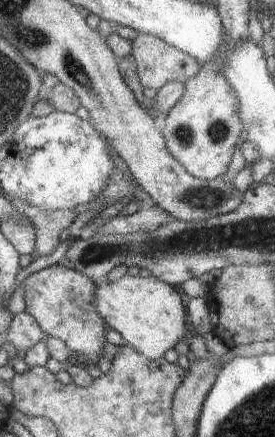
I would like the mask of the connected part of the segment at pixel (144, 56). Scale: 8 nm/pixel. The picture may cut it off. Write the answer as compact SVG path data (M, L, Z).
M137 34L131 41L131 55L136 59L142 88L158 91L168 81L185 83L198 75L201 67L200 63L196 63L196 59L152 35Z

